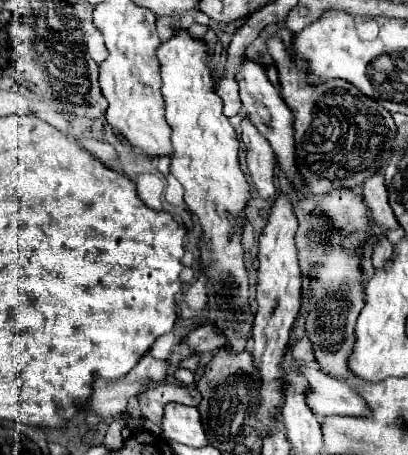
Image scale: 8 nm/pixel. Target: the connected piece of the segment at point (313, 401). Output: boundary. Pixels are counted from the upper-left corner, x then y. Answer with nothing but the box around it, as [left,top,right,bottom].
[302,367,372,417]

